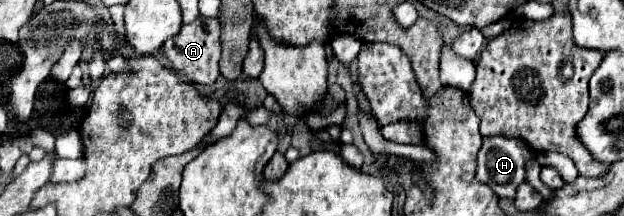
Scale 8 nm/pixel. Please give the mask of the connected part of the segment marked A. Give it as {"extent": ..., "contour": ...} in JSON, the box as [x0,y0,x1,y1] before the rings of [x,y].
{"extent":[161,16,221,84],"contour":[[[201,16],[199,20],[185,24],[181,32],[167,40],[161,48],[163,56],[171,60],[173,70],[183,74],[193,84],[213,84],[219,76],[219,58],[221,58],[221,40],[219,40],[219,22],[213,18]]]}

